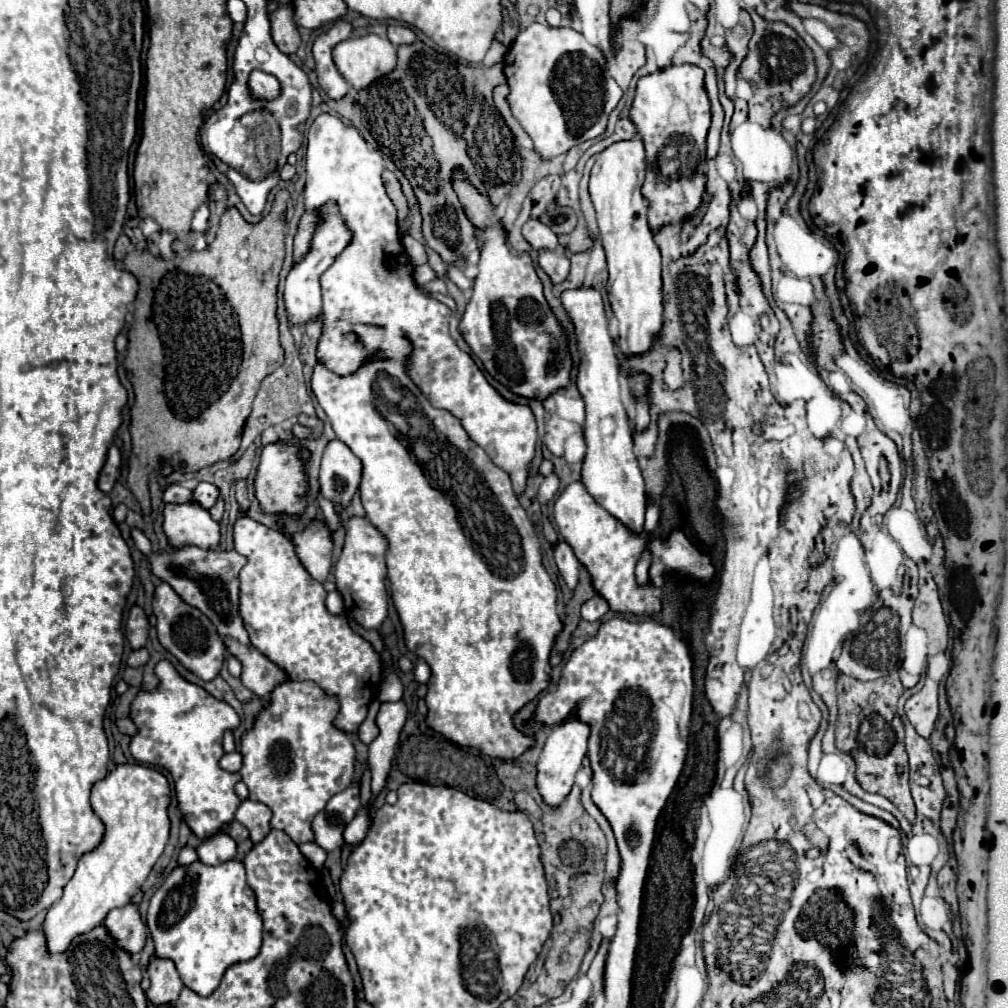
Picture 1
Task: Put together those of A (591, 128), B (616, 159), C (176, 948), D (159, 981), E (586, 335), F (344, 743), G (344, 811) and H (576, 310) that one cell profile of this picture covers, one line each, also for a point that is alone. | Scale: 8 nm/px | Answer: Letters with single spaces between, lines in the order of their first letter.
A
B
C
D
E H
F
G

